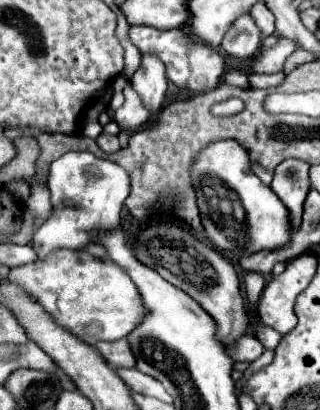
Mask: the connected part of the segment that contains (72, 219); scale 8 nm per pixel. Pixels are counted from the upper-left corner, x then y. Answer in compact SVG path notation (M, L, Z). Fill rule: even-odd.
M72 151L50 165L48 189L52 213L48 221L34 233L32 249L40 259L56 249L82 251L94 239L94 231L114 231L120 227L120 211L130 193L128 173L114 161L94 157L86 151ZM70 201L72 205L64 205Z

